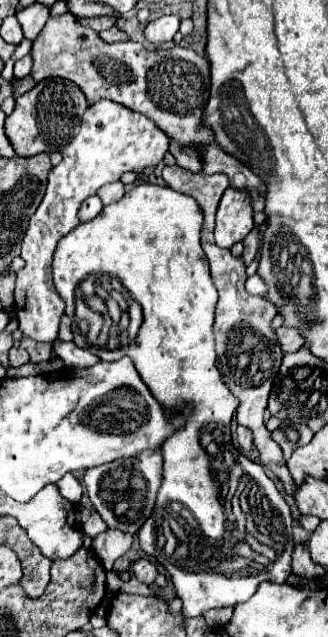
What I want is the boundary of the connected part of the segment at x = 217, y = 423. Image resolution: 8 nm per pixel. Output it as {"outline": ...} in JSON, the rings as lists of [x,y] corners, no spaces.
{"outline":[[[142,183],[130,189],[118,203],[104,207],[96,219],[80,223],[70,235],[58,241],[52,263],[56,291],[66,301],[66,313],[72,319],[76,287],[88,275],[108,273],[122,281],[128,293],[142,305],[144,321],[138,337],[128,347],[122,347],[120,353],[134,361],[142,381],[164,407],[166,419],[176,419],[182,411],[188,415],[160,447],[164,457],[162,483],[156,493],[154,511],[138,531],[140,549],[148,557],[154,555],[170,573],[186,617],[200,617],[208,609],[238,605],[252,597],[262,581],[284,583],[290,575],[292,555],[290,507],[262,465],[244,455],[238,455],[238,463],[246,475],[260,481],[268,497],[268,547],[274,549],[276,559],[264,573],[240,577],[234,575],[234,569],[224,571],[222,557],[216,555],[222,547],[226,519],[210,471],[210,455],[202,447],[202,439],[210,431],[230,431],[230,421],[240,401],[224,385],[216,367],[212,323],[218,291],[200,247],[202,221],[202,211],[198,211],[192,197],[166,185]]]}

